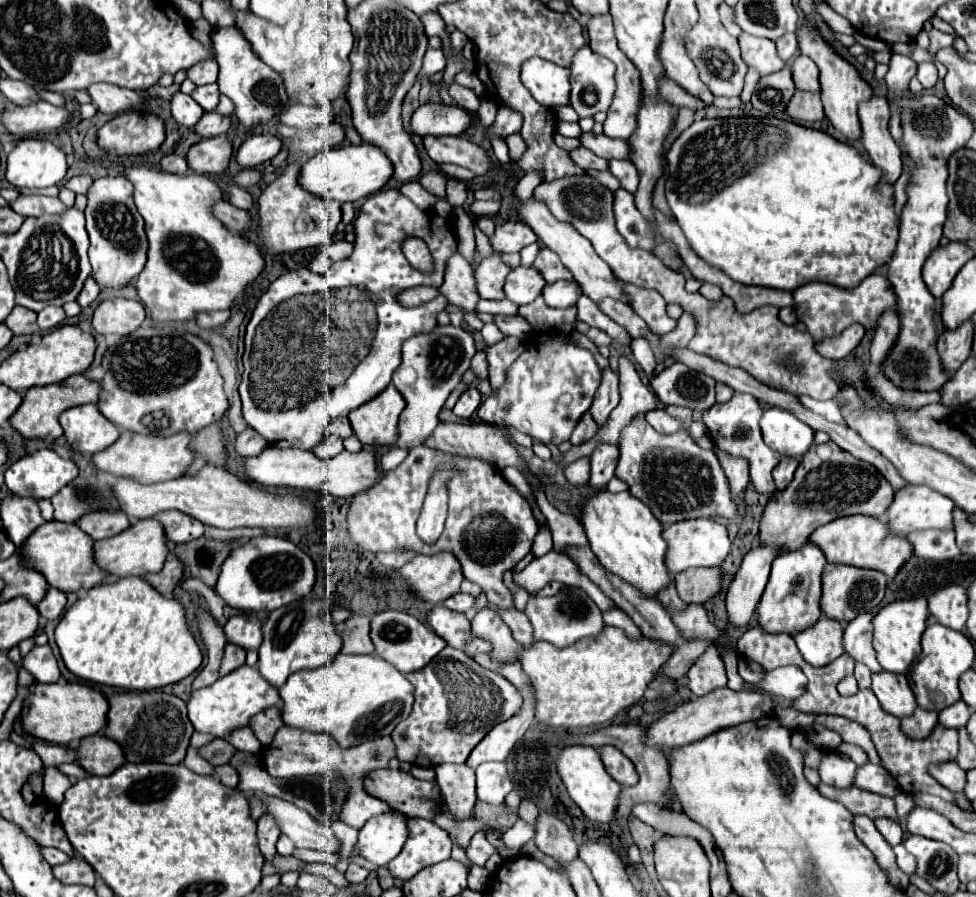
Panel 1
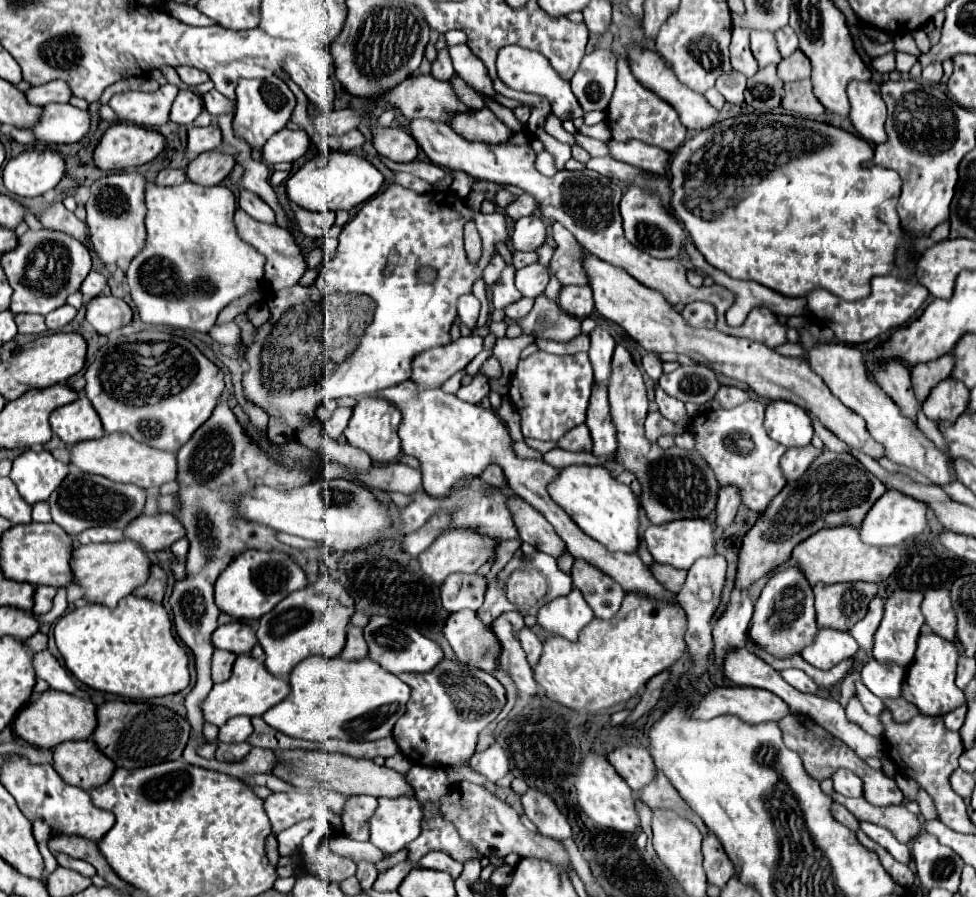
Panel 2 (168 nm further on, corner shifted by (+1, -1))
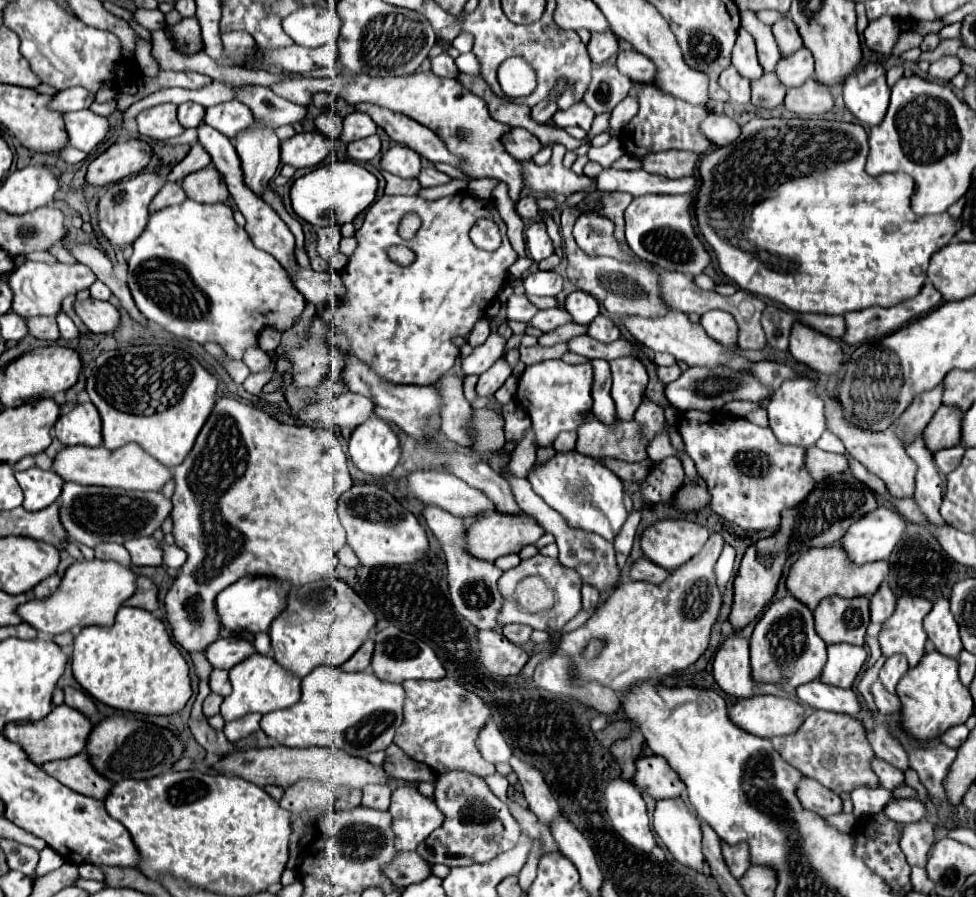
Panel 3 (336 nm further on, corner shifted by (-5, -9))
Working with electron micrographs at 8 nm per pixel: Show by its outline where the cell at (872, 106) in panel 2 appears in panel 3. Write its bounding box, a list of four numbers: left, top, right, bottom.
[843,62,889,126]

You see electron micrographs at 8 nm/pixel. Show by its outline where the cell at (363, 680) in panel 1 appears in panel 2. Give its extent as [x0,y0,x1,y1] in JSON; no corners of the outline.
[263,656,411,742]

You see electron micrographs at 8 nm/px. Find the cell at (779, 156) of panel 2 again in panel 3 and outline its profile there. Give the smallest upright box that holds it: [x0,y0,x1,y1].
[695,118,959,314]

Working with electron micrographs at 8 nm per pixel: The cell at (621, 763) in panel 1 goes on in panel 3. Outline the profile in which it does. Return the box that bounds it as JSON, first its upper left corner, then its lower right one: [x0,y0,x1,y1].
[635,756,685,800]

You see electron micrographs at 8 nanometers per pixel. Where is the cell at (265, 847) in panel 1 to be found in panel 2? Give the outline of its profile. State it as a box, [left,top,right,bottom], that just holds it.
[265,792,313,832]

